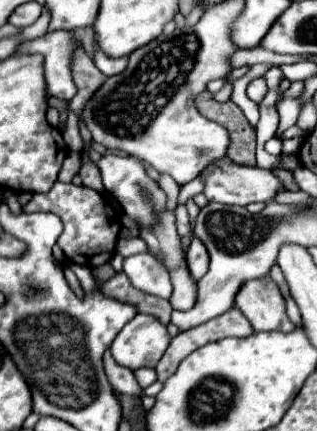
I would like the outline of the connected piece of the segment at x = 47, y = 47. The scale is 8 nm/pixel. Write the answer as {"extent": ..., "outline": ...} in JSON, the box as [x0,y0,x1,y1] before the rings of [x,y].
{"extent":[17,31,77,101],"outline":[[[51,31],[35,41],[23,43],[17,53],[43,55],[49,95],[71,101],[77,93],[71,77],[71,69],[69,69],[73,61],[73,45],[77,45],[77,35],[73,31]]]}

